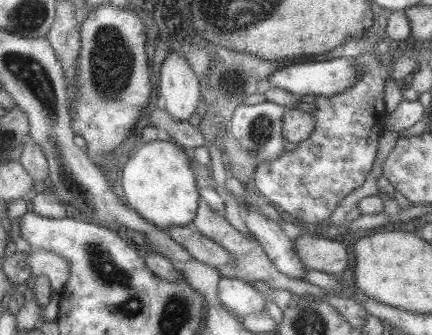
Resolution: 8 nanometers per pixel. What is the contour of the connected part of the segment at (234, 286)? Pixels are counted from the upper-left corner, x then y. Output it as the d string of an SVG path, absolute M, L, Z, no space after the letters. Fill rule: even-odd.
M220 277L218 299L227 310L241 318L247 313L265 309L266 295L255 291L247 281Z

